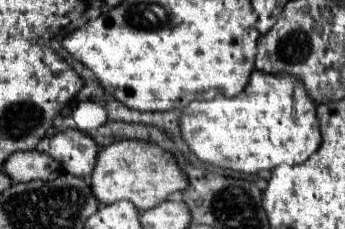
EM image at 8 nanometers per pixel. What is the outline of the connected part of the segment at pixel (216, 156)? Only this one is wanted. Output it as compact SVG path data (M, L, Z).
M252 72L248 86L236 98L216 96L214 100L190 102L182 108L178 128L182 140L200 162L244 174L258 174L260 170L272 170L280 164L300 164L320 146L316 104L308 100L304 88L300 88L296 80L288 80L288 76L264 76L262 72Z

